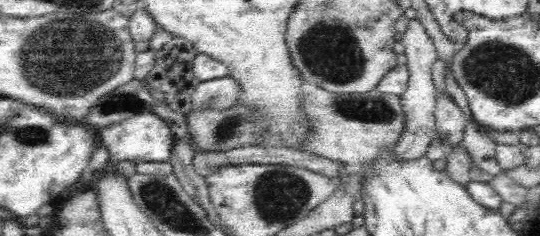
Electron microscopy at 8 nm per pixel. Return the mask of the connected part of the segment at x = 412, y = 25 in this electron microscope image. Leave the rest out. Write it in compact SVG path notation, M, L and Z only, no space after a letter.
M418 19L409 21L401 42L405 47L404 54L407 57L409 86L400 97L401 107L403 107L403 113L405 113L405 130L403 130L403 136L399 138L394 152L396 157L406 161L425 156L428 147L431 145L432 137L436 134L434 132L436 130L434 111L438 91L432 82L432 66L438 56L434 42Z

